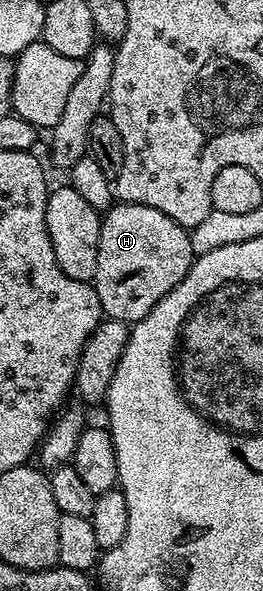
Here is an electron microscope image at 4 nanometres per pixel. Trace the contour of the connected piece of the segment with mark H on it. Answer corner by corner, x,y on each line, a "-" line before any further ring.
116,203
103,214
98,237
98,269
94,286
98,293
100,310
107,318
117,319
129,325
142,321
170,289
174,289
186,277
192,267
192,236
182,225
164,213
137,203

